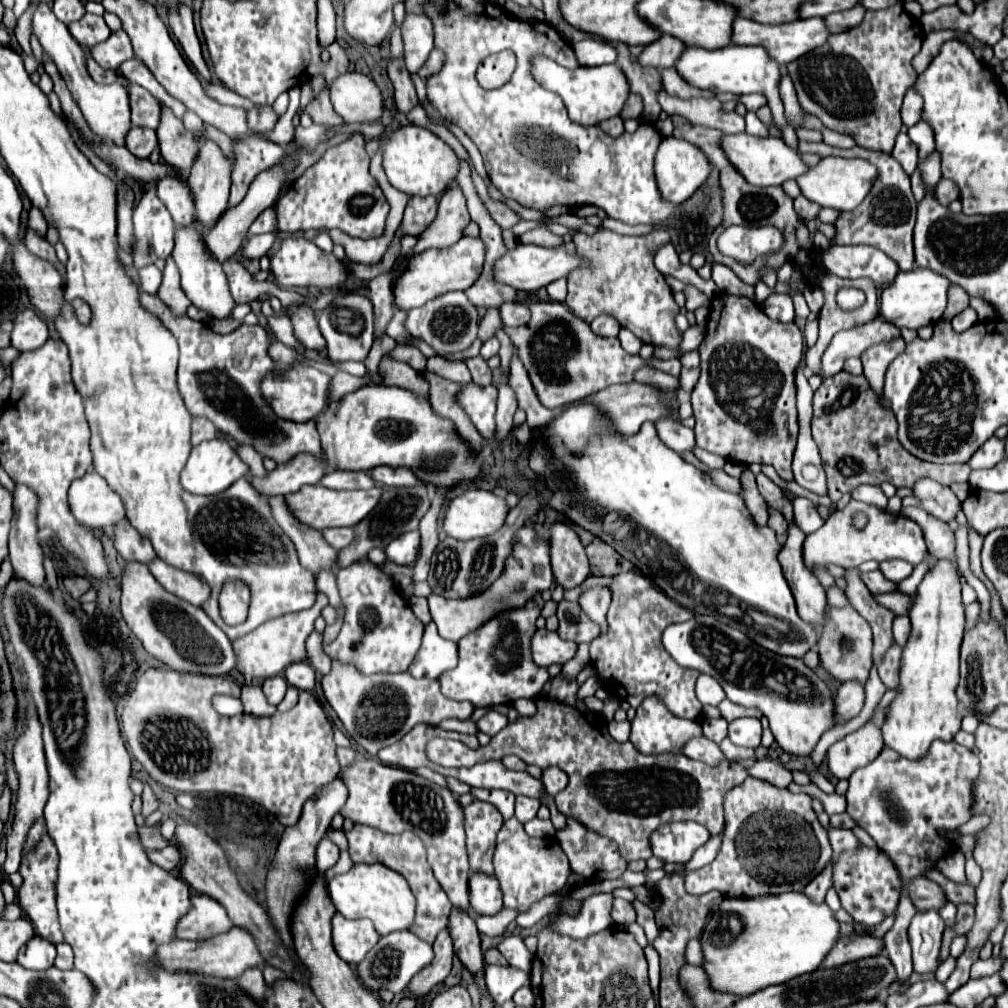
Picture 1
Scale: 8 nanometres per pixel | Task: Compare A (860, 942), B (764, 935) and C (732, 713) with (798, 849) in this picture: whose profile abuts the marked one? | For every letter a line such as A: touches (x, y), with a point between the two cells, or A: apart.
A: apart
B: touches (764, 894)
C: apart

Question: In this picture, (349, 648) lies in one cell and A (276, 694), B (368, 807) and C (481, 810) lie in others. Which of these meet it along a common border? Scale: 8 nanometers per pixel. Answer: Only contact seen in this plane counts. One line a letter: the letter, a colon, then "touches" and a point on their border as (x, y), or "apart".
A: apart
B: apart
C: apart

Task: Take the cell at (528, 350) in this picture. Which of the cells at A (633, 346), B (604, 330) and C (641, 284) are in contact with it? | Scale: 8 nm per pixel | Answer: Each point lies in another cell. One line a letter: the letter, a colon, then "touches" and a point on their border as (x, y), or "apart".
A: touches (624, 349)
B: touches (599, 334)
C: touches (575, 314)

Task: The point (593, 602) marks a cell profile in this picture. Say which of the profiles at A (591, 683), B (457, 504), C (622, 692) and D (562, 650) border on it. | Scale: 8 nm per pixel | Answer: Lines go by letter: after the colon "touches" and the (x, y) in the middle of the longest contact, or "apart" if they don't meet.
A: apart
B: apart
C: touches (607, 611)
D: apart

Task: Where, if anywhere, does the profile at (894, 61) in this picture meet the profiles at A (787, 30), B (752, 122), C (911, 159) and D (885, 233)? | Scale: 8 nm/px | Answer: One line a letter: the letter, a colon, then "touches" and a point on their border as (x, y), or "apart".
A: touches (810, 51)
B: apart
C: touches (894, 142)
D: touches (872, 149)

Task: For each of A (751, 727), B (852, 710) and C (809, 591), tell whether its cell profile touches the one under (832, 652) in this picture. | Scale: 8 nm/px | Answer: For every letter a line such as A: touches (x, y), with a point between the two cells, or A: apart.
A: apart
B: touches (853, 680)
C: touches (825, 616)

